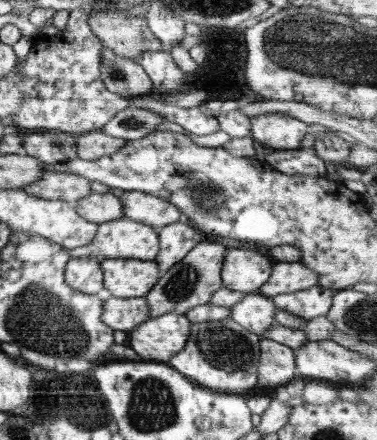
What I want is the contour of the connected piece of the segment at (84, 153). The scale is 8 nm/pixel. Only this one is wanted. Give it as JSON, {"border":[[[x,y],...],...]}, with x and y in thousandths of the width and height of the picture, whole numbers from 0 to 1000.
{"border":[[[268,298],[204,307],[202,348],[210,361],[252,366],[310,348],[340,323],[279,307]]]}

